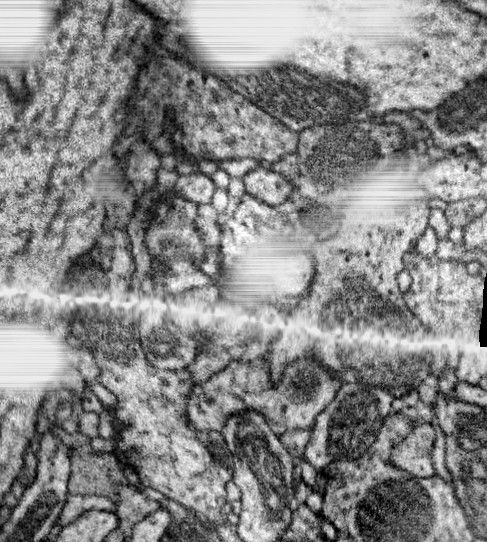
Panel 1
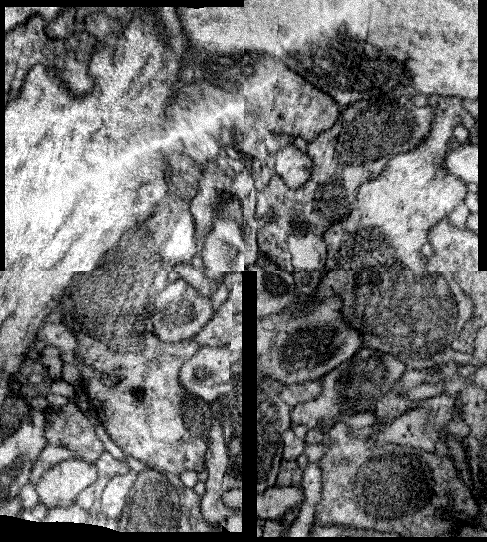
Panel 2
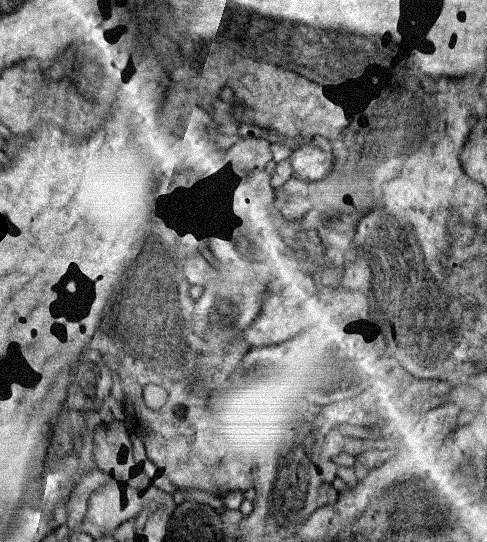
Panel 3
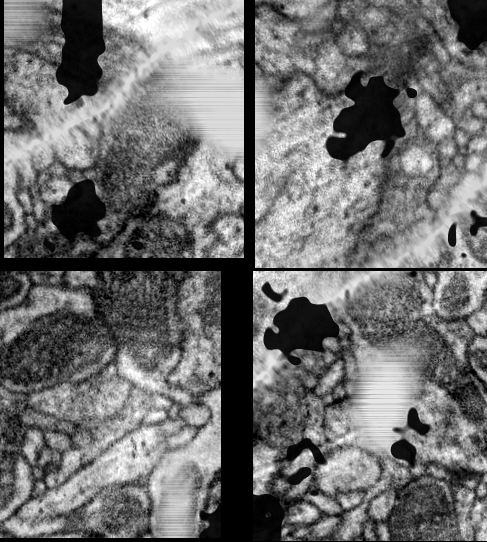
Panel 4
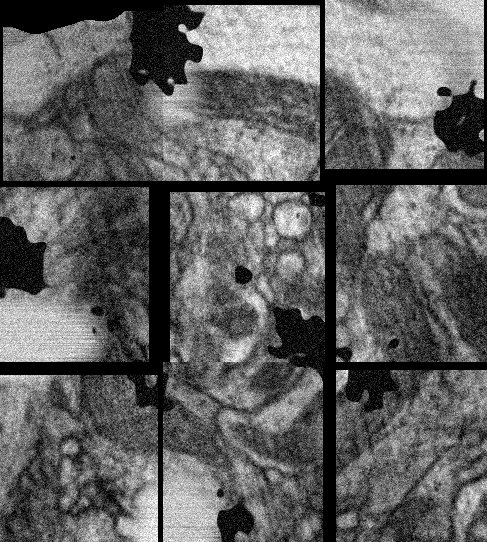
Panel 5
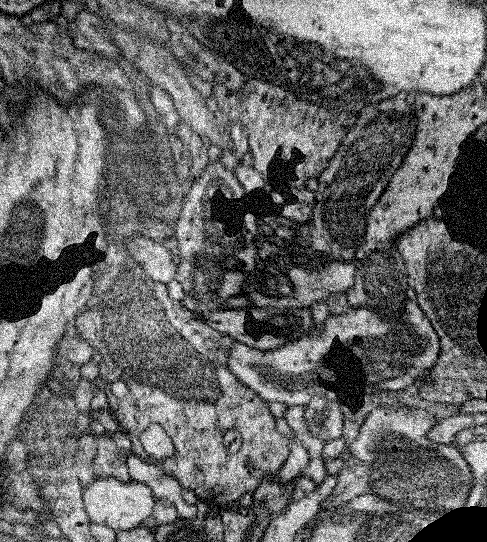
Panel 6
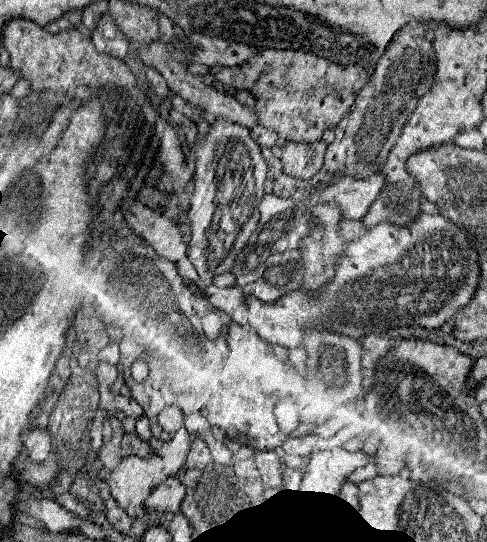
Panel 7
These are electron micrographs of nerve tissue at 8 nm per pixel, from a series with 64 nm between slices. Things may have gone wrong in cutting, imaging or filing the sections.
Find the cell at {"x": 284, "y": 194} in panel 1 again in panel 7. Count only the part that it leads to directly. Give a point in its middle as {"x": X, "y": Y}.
{"x": 305, "y": 160}

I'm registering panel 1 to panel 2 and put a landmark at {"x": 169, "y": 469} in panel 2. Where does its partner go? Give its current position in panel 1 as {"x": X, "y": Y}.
{"x": 200, "y": 504}

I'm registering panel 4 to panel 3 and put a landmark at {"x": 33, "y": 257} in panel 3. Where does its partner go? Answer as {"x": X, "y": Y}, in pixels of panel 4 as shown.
{"x": 282, "y": 206}

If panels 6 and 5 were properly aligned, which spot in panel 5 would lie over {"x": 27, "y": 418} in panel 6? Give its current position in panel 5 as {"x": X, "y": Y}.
{"x": 10, "y": 506}

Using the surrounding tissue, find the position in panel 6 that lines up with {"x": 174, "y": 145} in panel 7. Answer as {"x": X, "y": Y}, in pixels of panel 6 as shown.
{"x": 168, "y": 169}

